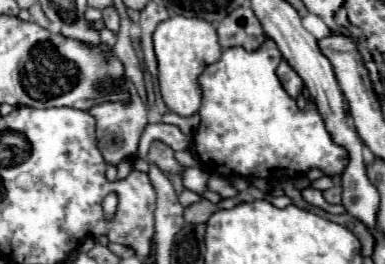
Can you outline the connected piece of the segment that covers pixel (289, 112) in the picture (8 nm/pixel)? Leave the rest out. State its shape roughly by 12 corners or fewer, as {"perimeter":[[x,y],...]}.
{"perimeter":[[277,44],[227,48],[199,76],[217,106],[195,134],[209,172],[343,174],[313,100],[276,74]]}

